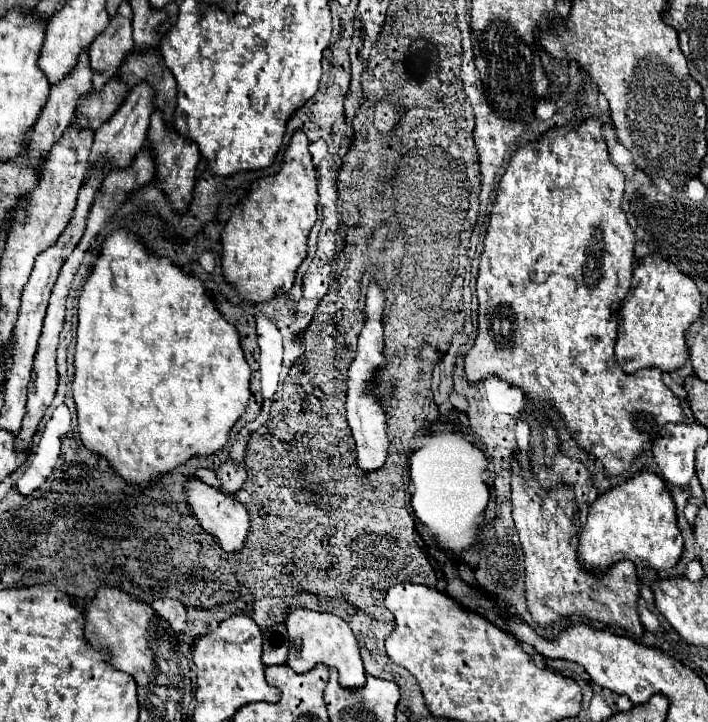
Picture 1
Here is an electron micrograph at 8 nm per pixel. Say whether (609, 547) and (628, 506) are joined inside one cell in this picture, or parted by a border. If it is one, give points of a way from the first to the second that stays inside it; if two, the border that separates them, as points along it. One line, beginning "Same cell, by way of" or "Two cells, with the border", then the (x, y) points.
Same cell, by way of (621, 529)

